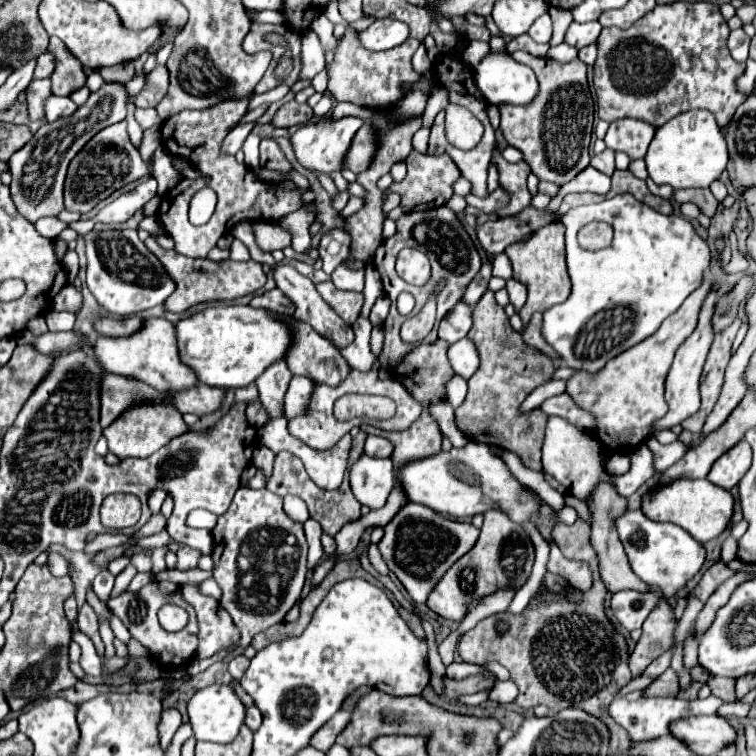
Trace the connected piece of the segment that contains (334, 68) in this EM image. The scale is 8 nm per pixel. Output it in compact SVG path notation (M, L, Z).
M346 31L340 39L340 47L334 53L334 63L328 69L328 91L338 101L352 101L358 105L370 105L370 107L388 107L396 103L402 93L398 93L398 85L402 81L418 81L418 73L412 69L410 59L414 55L414 39L406 39L402 45L390 49L390 51L366 51L362 45L358 45L358 39L352 31Z

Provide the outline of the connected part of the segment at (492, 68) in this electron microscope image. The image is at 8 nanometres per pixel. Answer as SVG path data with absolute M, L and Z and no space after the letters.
M490 53L482 59L480 65L474 67L474 79L478 79L478 87L484 97L492 103L510 103L510 105L530 105L538 95L538 79L534 71L518 61L514 61L508 53Z

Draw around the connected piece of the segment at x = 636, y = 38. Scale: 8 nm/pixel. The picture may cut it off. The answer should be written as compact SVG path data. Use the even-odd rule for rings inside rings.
M684 1L670 5L656 5L630 29L618 29L618 27L602 29L596 41L598 59L594 63L594 89L596 89L600 119L610 123L622 117L634 117L660 127L678 113L690 109L708 109L714 113L716 123L720 127L726 127L732 121L738 105L746 101L746 97L734 89L734 81L736 77L742 75L744 63L734 61L732 55L728 53L726 47L728 33L730 27L722 17L718 5L684 3ZM680 57L688 57L690 63L688 69L680 67Z

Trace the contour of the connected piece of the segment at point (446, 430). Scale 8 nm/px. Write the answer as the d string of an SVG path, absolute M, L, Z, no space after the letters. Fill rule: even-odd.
M447 401L431 406L430 413L438 422L441 432L452 441L454 447L460 449L460 447L468 445L468 439L462 433L458 433L458 428L454 421L454 410Z

